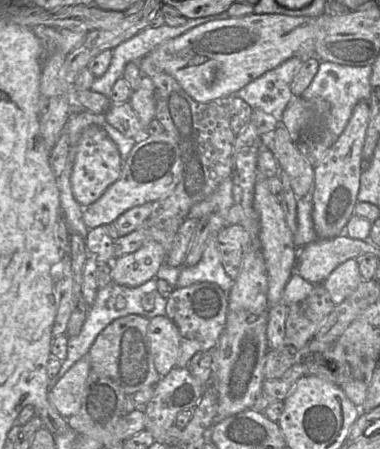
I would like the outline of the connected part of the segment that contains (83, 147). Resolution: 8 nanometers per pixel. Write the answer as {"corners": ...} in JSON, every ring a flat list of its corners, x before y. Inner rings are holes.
{"corners":[[97,125,88,126,81,134,71,175,72,193,76,201,87,207,97,201,120,176,123,160,115,142]]}

